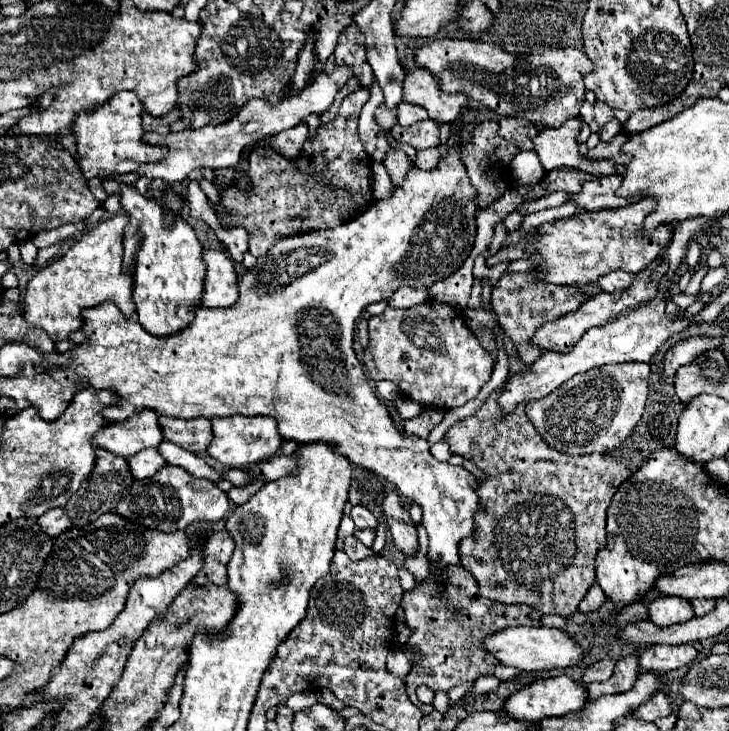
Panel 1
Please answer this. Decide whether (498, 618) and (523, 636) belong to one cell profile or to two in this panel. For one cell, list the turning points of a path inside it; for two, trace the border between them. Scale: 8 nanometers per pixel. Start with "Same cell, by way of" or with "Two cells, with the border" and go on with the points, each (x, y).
Two cells, with the border (500, 664), (493, 655), (481, 647), (481, 641), (485, 637), (509, 627), (540, 624)

